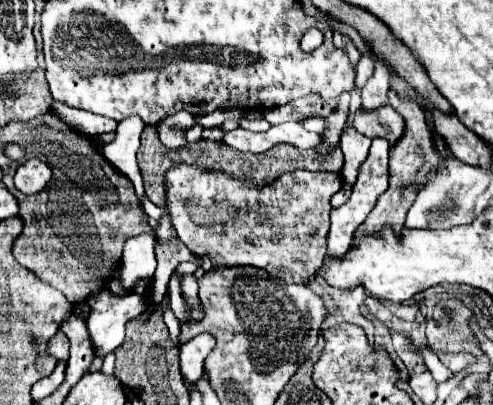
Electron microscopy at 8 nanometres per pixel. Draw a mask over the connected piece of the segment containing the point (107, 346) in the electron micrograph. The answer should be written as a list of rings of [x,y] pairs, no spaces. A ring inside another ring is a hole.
[[[106,290],[92,294],[86,302],[90,306],[88,330],[98,356],[114,352],[124,342],[124,324],[140,316],[148,306],[142,296],[130,294],[126,298],[116,298]]]

